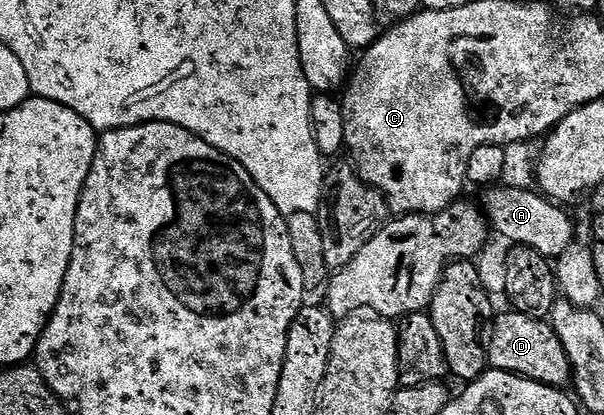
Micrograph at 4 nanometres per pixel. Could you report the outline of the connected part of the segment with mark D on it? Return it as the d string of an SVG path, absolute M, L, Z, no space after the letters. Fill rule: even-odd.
M513 309L509 327L501 327L497 337L489 337L486 344L488 364L496 371L520 375L560 389L566 388L572 382L569 353L565 353L565 345L561 345L554 327L548 320L534 319Z

